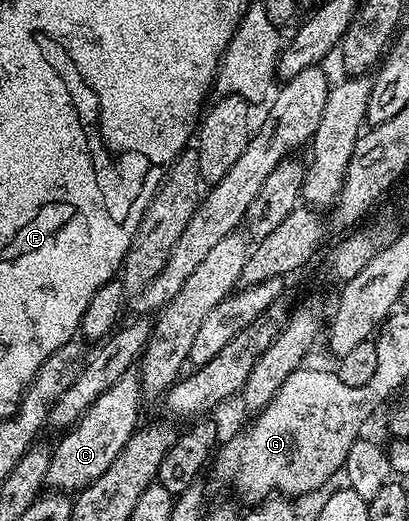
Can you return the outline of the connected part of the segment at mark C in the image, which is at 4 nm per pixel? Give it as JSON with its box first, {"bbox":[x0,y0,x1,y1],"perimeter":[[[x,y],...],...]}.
{"bbox":[46,371,142,494],"perimeter":[[[135,371],[122,374],[122,378],[118,378],[110,390],[106,390],[106,394],[99,396],[89,406],[80,421],[67,429],[60,441],[55,441],[50,470],[46,470],[47,487],[65,494],[75,494],[102,478],[102,474],[110,470],[110,462],[122,454],[126,442],[130,442],[141,423],[140,400],[142,385],[139,375]]]}

